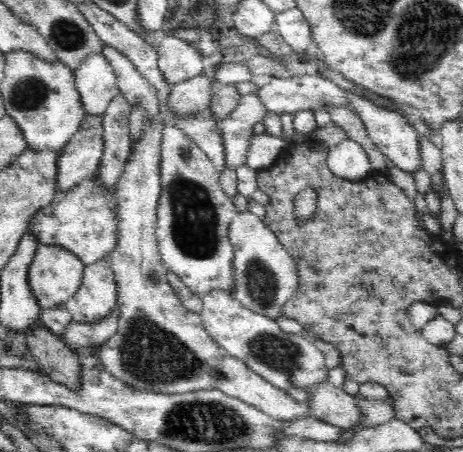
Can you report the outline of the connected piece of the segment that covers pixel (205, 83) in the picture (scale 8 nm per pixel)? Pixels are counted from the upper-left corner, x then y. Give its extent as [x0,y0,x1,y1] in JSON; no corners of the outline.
[169,74,216,114]

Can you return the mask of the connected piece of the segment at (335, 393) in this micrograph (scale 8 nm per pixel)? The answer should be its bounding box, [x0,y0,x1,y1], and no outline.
[307,380,361,429]

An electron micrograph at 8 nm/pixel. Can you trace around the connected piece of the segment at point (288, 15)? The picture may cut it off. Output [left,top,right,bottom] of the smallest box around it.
[275,7,312,52]

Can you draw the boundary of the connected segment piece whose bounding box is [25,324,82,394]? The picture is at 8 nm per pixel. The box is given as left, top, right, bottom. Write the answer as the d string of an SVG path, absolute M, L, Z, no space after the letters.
M42 324L33 327L33 332L26 333L25 338L33 358L42 368L42 374L48 376L53 382L70 388L75 394L80 394L80 390L82 390L82 366L77 357L78 354Z

